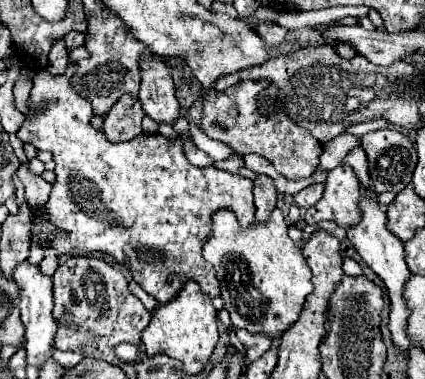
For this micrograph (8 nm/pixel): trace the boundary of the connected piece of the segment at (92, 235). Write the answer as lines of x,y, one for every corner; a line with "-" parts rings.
70,62
66,74
58,78
45,70
37,72
30,92
30,116
16,134
20,140
34,144
38,150
54,154
56,182
46,202
46,212
50,222
68,236
56,238
52,246
58,254
68,254
72,250
82,250
84,254
110,254
116,262
126,264
134,272
134,282
154,296
158,304
170,302
178,294
184,278
200,284
202,292
216,298
220,294
220,282
216,280
212,266
202,258
202,246
206,242
206,234
210,234
210,218
218,210
232,210
242,226
252,226
256,222
252,180
214,166
192,166
184,156
180,138
178,144
170,144
160,134
140,134
130,142
110,142
104,132
92,128
90,102
72,90
70,78
74,76
74,70
76,62

